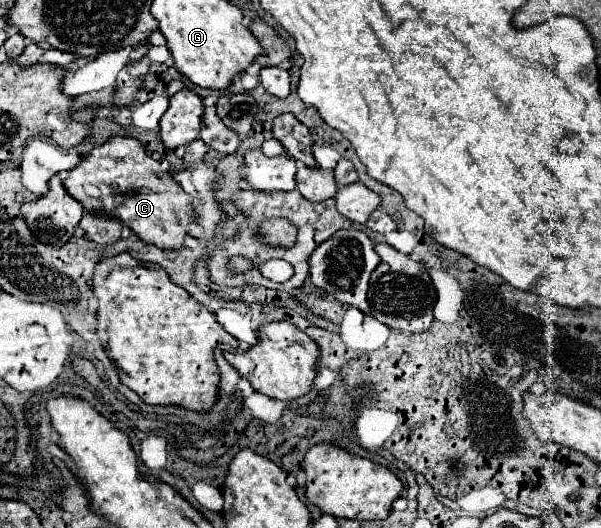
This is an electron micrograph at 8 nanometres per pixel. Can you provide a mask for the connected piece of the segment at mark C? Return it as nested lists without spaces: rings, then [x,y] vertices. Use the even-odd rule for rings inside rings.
[[[113,136],[103,146],[83,154],[79,166],[67,172],[63,178],[65,190],[83,204],[89,214],[107,214],[129,226],[143,242],[159,248],[177,250],[187,236],[187,224],[193,222],[189,214],[193,210],[193,196],[173,182],[169,172],[161,170],[161,164],[145,154],[145,148],[135,138]]]

